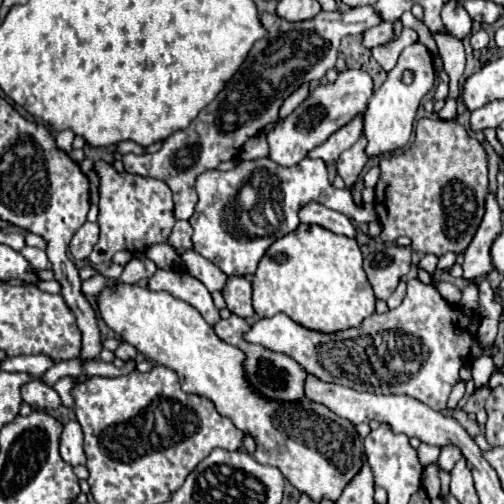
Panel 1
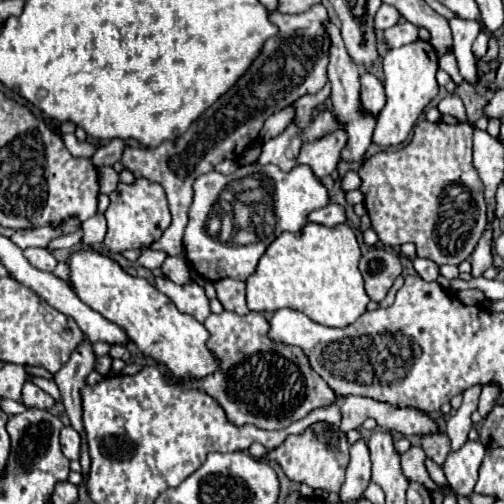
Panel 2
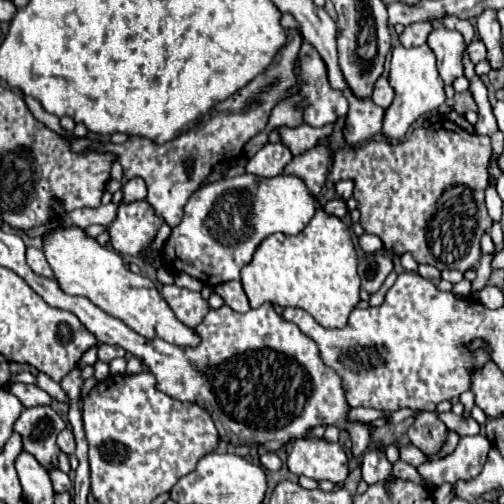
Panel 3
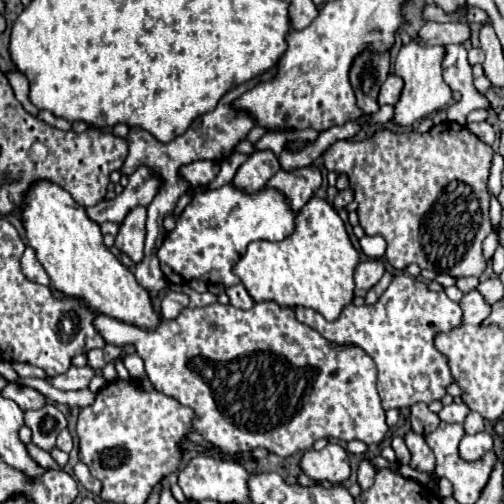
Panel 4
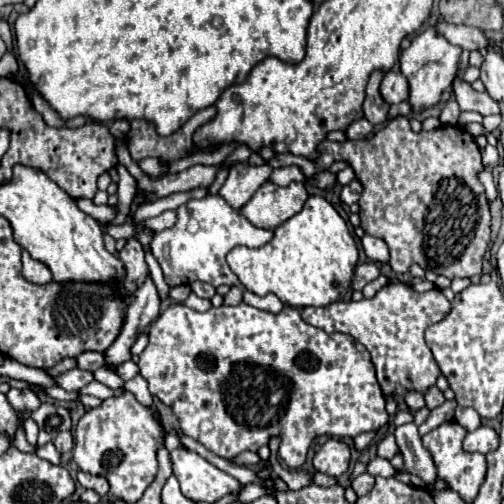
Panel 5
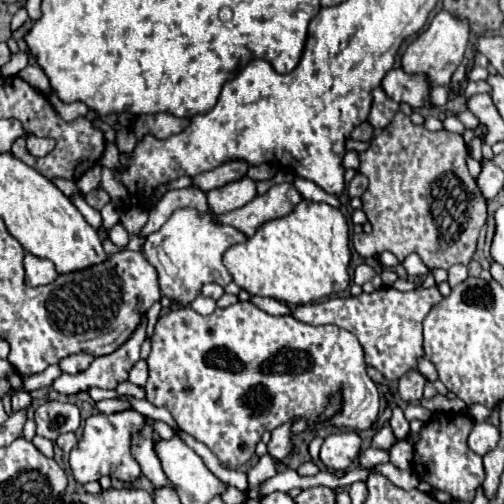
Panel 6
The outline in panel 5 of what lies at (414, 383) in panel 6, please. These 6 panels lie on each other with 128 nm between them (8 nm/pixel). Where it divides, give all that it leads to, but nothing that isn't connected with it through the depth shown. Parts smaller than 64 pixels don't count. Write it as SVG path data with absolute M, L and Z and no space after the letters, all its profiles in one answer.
M414 390L406 392L404 400L406 400L406 404L408 404L408 408L410 408L412 412L416 412L416 410L420 410L420 408L424 406L424 398L422 398L422 394L420 394L420 392L414 392Z

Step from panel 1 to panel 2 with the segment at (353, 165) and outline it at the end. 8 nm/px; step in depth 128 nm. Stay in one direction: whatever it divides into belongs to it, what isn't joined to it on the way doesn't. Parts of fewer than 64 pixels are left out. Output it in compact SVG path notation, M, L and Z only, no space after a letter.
M326 20L322 26L330 36L330 62L328 62L328 82L332 86L330 100L334 104L336 118L342 124L342 130L348 134L348 142L342 150L342 160L360 162L364 158L364 152L372 144L376 116L368 114L360 102L360 72L356 72L356 64L352 64L352 60L348 60L348 52L344 52L344 42L340 40L340 28L334 26L330 20Z

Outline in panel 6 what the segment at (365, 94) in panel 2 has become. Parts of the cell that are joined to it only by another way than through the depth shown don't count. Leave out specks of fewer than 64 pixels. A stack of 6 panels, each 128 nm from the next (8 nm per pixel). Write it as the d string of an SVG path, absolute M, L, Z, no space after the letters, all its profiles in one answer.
M392 68L382 80L382 88L394 102L406 102L412 108L432 108L432 86L426 74L408 74L402 68Z

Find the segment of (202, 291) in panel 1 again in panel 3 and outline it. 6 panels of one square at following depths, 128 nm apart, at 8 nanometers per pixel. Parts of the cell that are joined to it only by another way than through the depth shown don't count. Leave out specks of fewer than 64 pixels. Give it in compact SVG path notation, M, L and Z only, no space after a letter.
M164 286L162 288L162 298L166 300L166 304L172 308L174 316L194 328L196 324L200 324L200 320L206 316L206 312L210 310L208 302L198 294L198 292L190 292L186 288L178 288L178 286Z

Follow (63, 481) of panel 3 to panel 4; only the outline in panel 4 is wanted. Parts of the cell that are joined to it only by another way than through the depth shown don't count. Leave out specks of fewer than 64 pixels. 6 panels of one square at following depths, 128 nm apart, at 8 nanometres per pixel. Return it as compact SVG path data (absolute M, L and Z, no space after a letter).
M26 444L26 448L28 448L28 454L30 454L42 468L60 468L60 466L52 460L52 456L50 456L48 452L42 452L42 450L36 448L34 444Z

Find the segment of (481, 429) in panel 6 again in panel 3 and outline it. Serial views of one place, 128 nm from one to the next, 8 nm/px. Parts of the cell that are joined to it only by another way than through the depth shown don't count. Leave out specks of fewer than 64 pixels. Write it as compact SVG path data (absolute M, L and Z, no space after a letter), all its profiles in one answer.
M464 436L460 438L456 450L450 456L446 456L444 460L432 458L430 462L420 464L416 470L430 488L446 482L454 484L456 480L470 480L472 476L480 474L488 450L490 442L486 436Z

